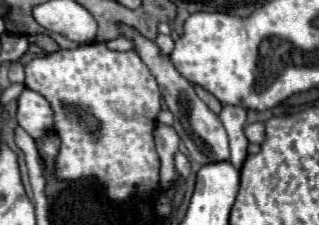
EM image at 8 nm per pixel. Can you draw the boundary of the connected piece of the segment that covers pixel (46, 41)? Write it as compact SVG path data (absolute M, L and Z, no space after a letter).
M30 35L28 41L30 41L30 43L36 43L36 45L38 45L40 49L44 49L46 53L52 53L52 51L58 49L58 45L54 43L54 39L52 39L50 35Z

